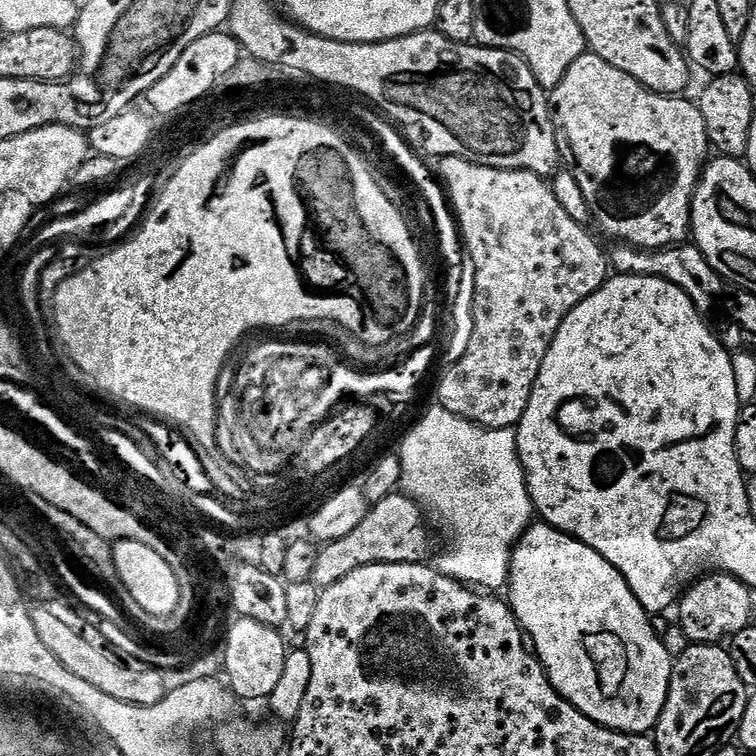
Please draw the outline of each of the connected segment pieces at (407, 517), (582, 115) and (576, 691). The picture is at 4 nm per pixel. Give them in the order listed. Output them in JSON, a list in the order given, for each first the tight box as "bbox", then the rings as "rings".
[{"bbox":[311,494,428,590],"rings":[[[403,494],[382,498],[382,502],[371,505],[369,513],[360,526],[337,541],[325,543],[317,551],[312,567],[311,582],[323,590],[342,582],[346,574],[354,574],[362,566],[371,564],[419,564],[427,561],[428,532],[423,528],[426,516],[419,504]]]},{"bbox":[550,50,710,250],"rings":[[[590,50],[585,51],[583,56],[578,58],[578,62],[574,62],[574,66],[570,66],[570,70],[566,70],[566,78],[562,78],[562,82],[558,82],[556,88],[551,89],[550,92],[550,107],[552,110],[552,121],[556,127],[556,131],[559,136],[561,149],[566,150],[572,155],[571,167],[574,169],[576,174],[576,181],[578,186],[582,186],[582,194],[586,194],[586,202],[590,206],[592,211],[592,219],[594,221],[595,227],[600,227],[610,239],[616,240],[612,242],[619,242],[624,246],[631,246],[637,250],[651,250],[653,248],[670,248],[673,246],[679,246],[689,239],[690,233],[692,231],[692,195],[696,193],[696,185],[700,182],[700,174],[704,171],[706,165],[709,163],[710,155],[710,145],[708,143],[708,131],[706,130],[706,122],[702,118],[700,113],[699,103],[692,103],[688,99],[681,98],[680,96],[661,96],[658,92],[650,92],[647,88],[642,87],[639,82],[637,82],[630,74],[622,74],[622,70],[618,70],[618,66],[610,66],[610,62],[606,62],[602,58],[598,58]]]},{"bbox":[507,522,674,734],"rings":[[[533,522],[529,524],[522,534],[522,538],[512,550],[512,569],[508,575],[507,592],[507,603],[510,605],[512,613],[515,614],[521,628],[530,637],[531,647],[534,649],[540,663],[543,664],[544,671],[548,674],[548,681],[556,687],[557,692],[565,700],[569,700],[586,718],[590,718],[596,724],[601,724],[603,728],[611,728],[614,732],[648,734],[655,729],[662,710],[666,706],[674,658],[666,650],[658,628],[656,632],[655,626],[652,625],[653,617],[638,602],[638,598],[630,590],[626,578],[622,578],[622,574],[615,566],[610,562],[606,562],[606,558],[602,558],[602,554],[598,554],[590,546],[583,544],[581,540],[576,540],[573,536],[558,531],[550,524]]]}]

